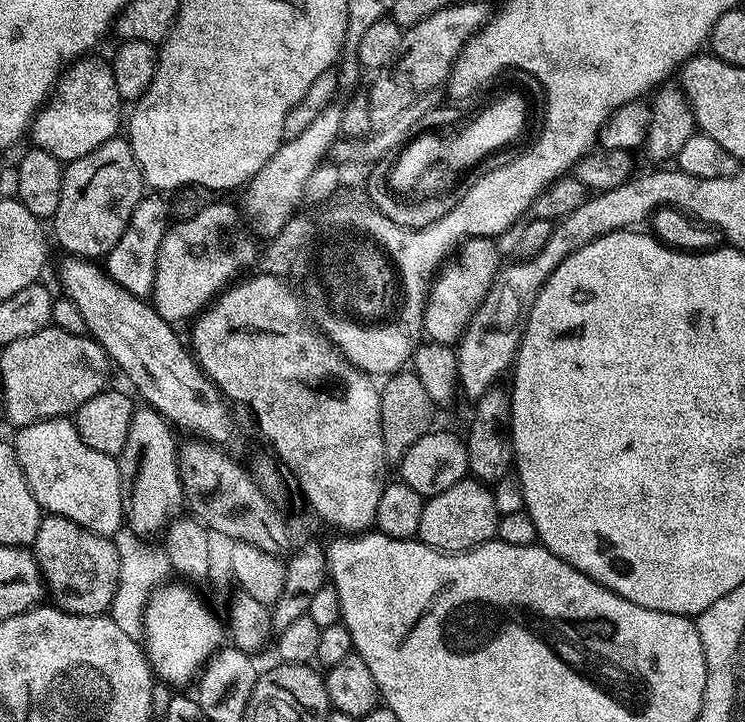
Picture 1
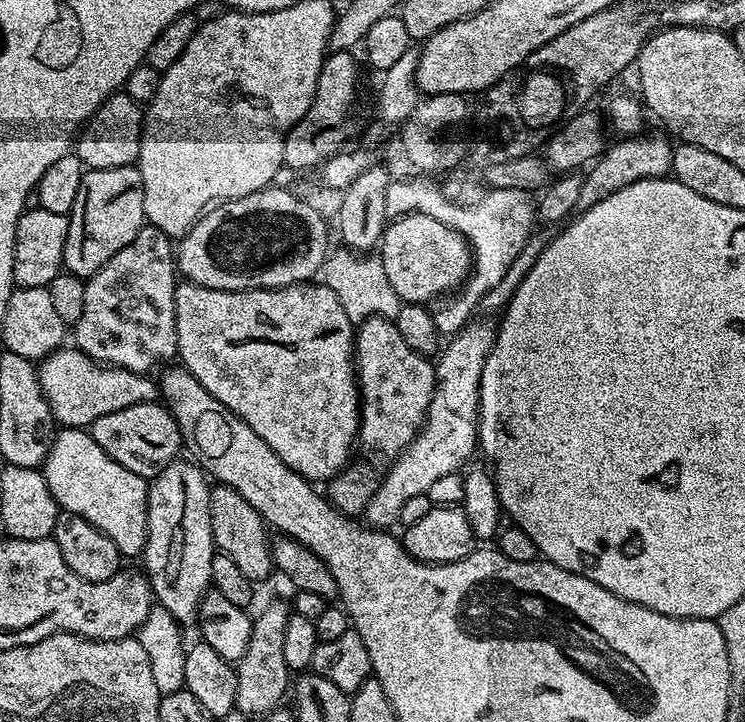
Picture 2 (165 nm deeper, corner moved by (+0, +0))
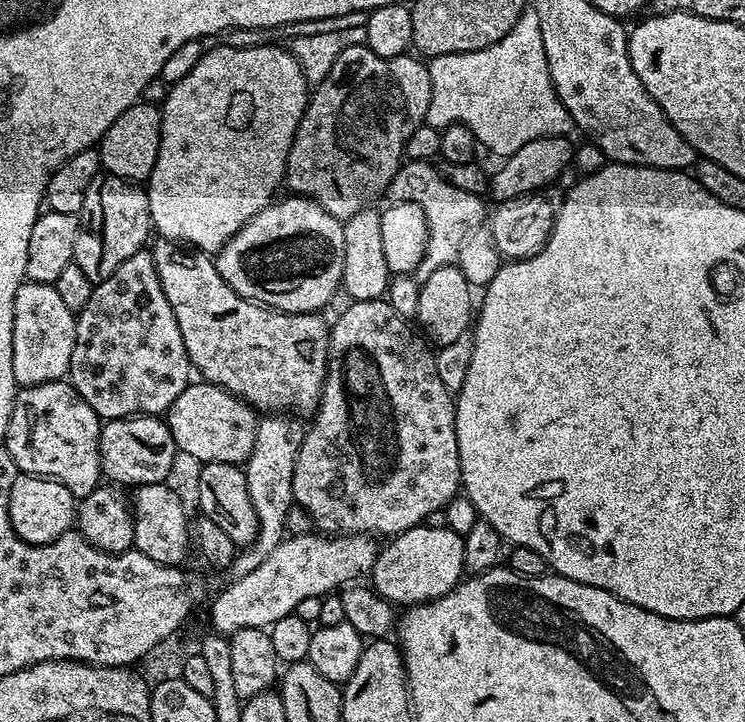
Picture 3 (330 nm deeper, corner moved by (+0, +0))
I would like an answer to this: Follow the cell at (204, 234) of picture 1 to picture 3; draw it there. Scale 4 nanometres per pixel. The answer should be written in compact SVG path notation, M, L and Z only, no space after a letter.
M295 194L287 198L289 200L273 199L272 203L258 210L258 214L251 216L215 253L216 269L246 300L255 300L257 304L275 308L278 312L319 313L331 296L341 289L344 225L313 200Z

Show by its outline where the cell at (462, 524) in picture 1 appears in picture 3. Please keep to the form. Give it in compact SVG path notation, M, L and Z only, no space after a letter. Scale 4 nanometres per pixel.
M425 522L400 532L385 544L388 545L377 551L370 584L382 599L393 606L415 606L427 600L437 600L451 592L465 575L462 562L464 537L447 527L430 526Z

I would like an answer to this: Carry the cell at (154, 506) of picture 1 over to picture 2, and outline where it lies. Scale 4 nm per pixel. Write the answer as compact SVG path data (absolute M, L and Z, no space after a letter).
M195 463L167 464L157 476L151 477L148 485L148 509L146 522L148 533L142 553L142 571L147 576L155 603L165 608L181 625L197 619L200 603L204 593L209 591L212 582L212 557L214 545L212 543L212 527L210 526L210 480Z

